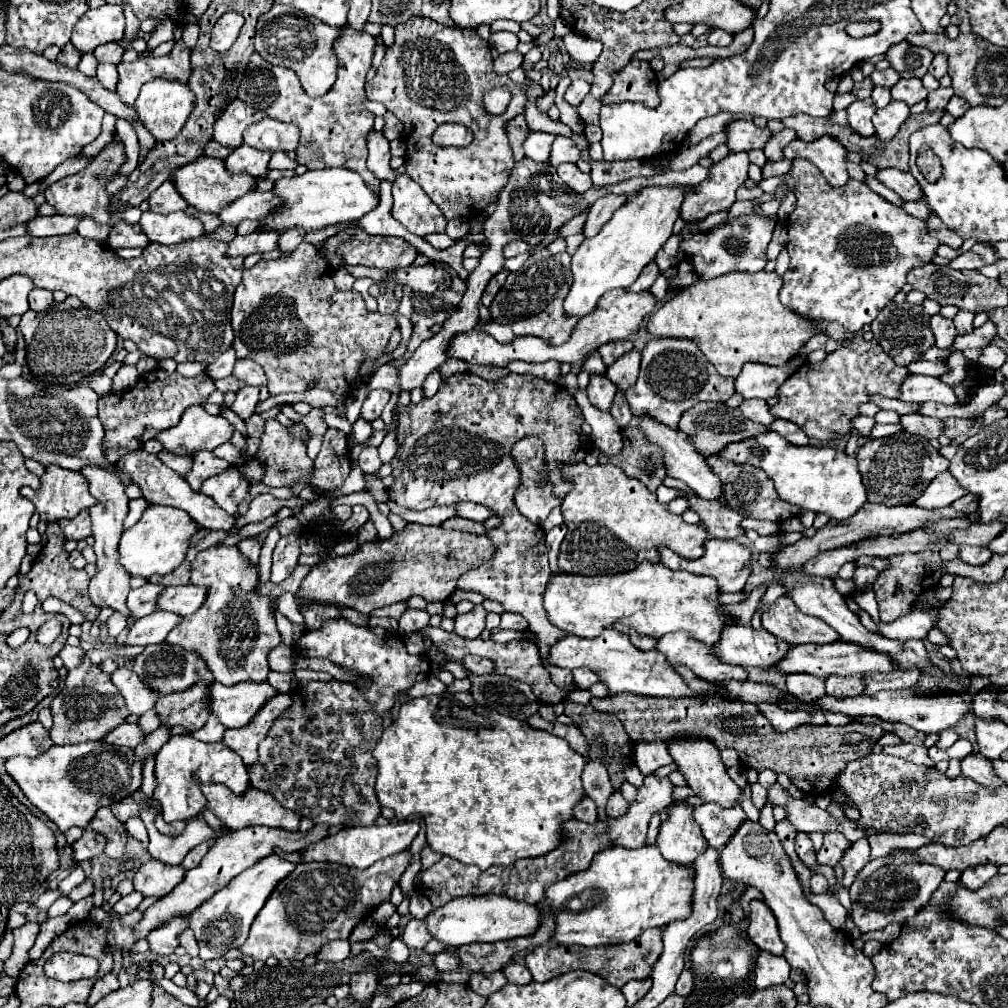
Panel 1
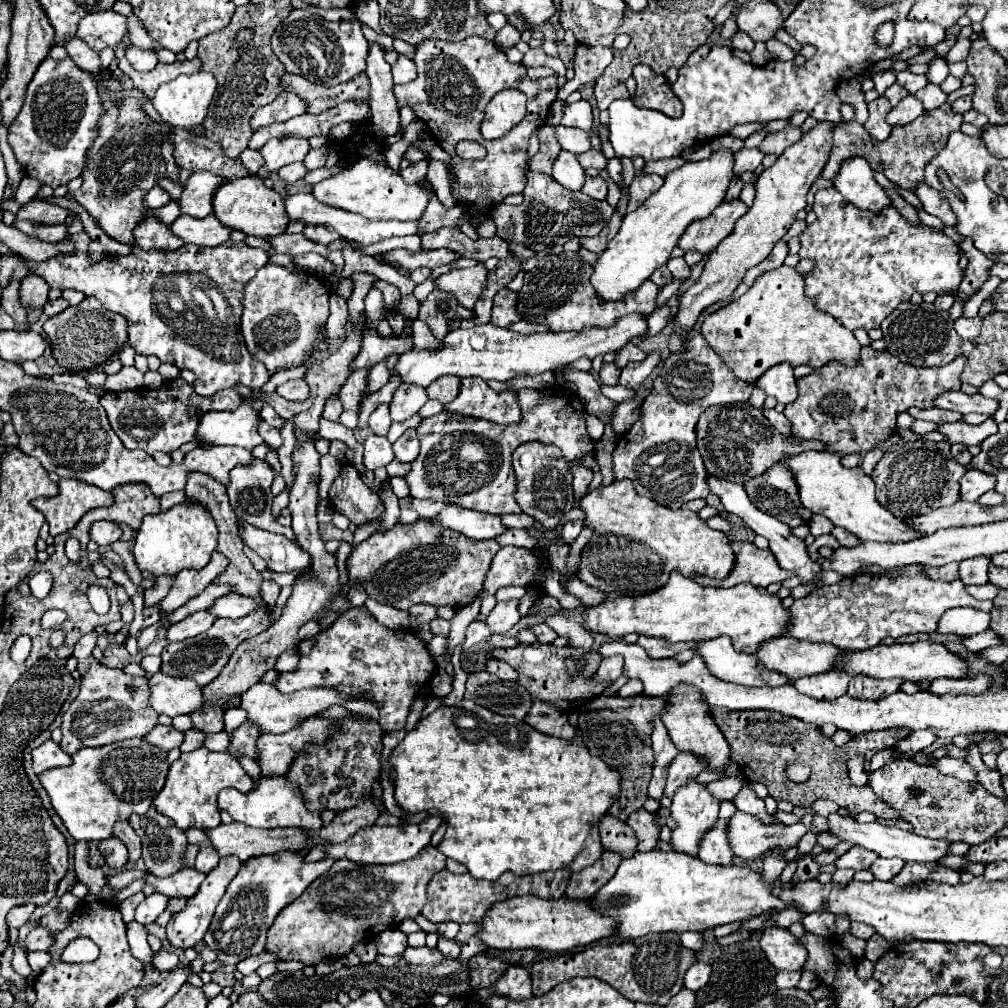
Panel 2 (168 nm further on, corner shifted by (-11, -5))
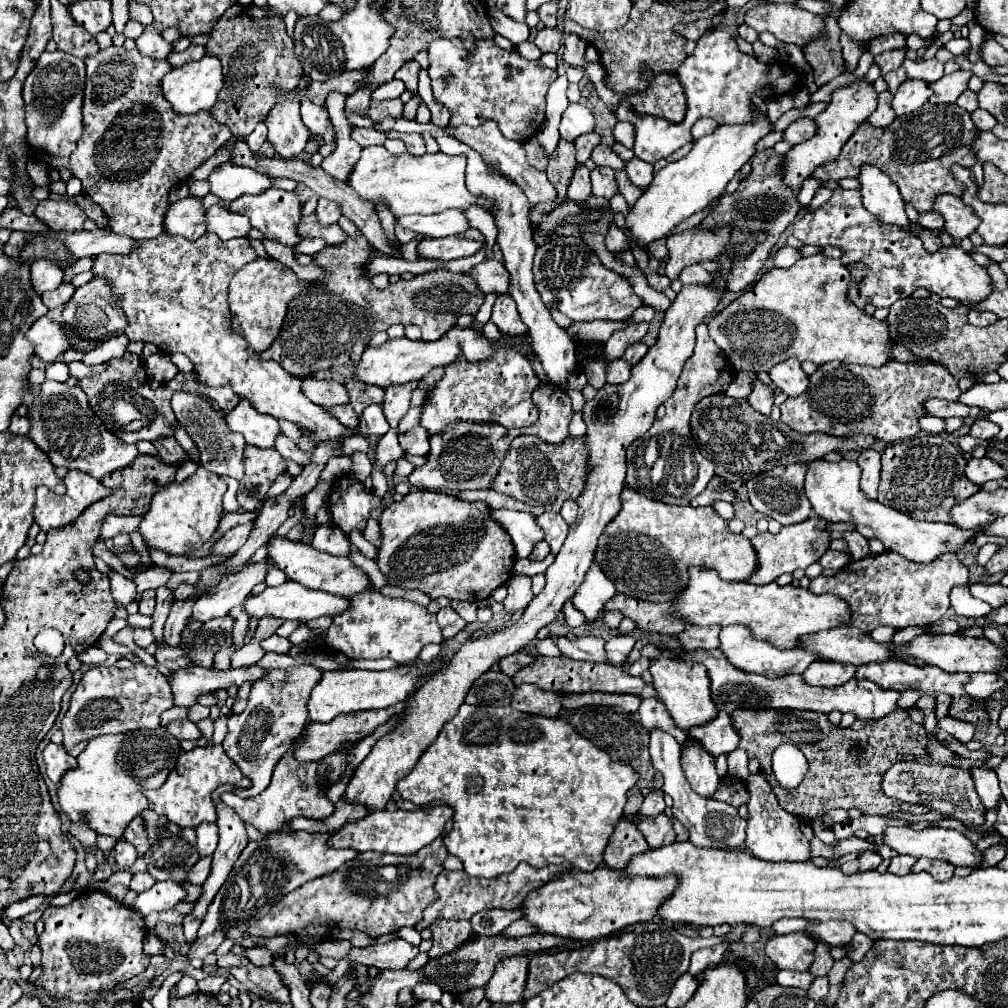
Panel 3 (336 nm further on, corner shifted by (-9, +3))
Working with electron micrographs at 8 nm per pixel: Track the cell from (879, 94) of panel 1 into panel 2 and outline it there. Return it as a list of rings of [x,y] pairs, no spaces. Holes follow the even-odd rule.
[[[892,84],[888,90],[886,90],[886,98],[888,98],[888,102],[892,104],[892,106],[896,106],[904,96],[906,96],[908,92],[906,92],[906,88],[902,88],[900,84]]]

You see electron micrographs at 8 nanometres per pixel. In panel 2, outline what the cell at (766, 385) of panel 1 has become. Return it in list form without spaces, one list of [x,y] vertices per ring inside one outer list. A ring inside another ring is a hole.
[[[776,364],[774,368],[768,368],[762,378],[754,382],[754,386],[764,390],[766,396],[774,396],[780,404],[790,404],[798,396],[796,378],[790,364]]]

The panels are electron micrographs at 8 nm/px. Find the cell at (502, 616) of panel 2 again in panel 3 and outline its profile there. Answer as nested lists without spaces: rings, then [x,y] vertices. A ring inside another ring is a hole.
[[[514,574],[512,580],[508,582],[508,596],[504,600],[504,610],[508,614],[516,612],[516,610],[524,610],[528,606],[528,602],[532,600],[532,580],[530,576],[524,574]]]

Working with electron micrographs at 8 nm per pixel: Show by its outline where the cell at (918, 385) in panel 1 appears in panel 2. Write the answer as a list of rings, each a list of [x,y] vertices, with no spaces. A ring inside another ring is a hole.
[[[954,390],[954,392],[942,392],[942,396],[938,396],[938,400],[934,400],[934,406],[944,408],[944,410],[956,410],[964,416],[970,412],[984,412],[984,414],[992,416],[998,408],[998,400],[988,400],[982,394],[968,396],[962,390]]]

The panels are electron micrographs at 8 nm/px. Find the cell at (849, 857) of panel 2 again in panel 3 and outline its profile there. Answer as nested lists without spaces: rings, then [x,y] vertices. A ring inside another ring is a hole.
[[[862,852],[860,854],[860,870],[876,870],[882,864],[882,856],[876,852]]]

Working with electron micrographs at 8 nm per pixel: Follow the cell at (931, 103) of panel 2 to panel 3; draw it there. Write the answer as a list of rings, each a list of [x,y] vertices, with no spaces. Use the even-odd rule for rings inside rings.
[[[952,72],[930,84],[934,90],[930,102],[942,102],[942,104],[954,104],[958,96],[968,88],[968,80],[972,78],[972,72]]]

